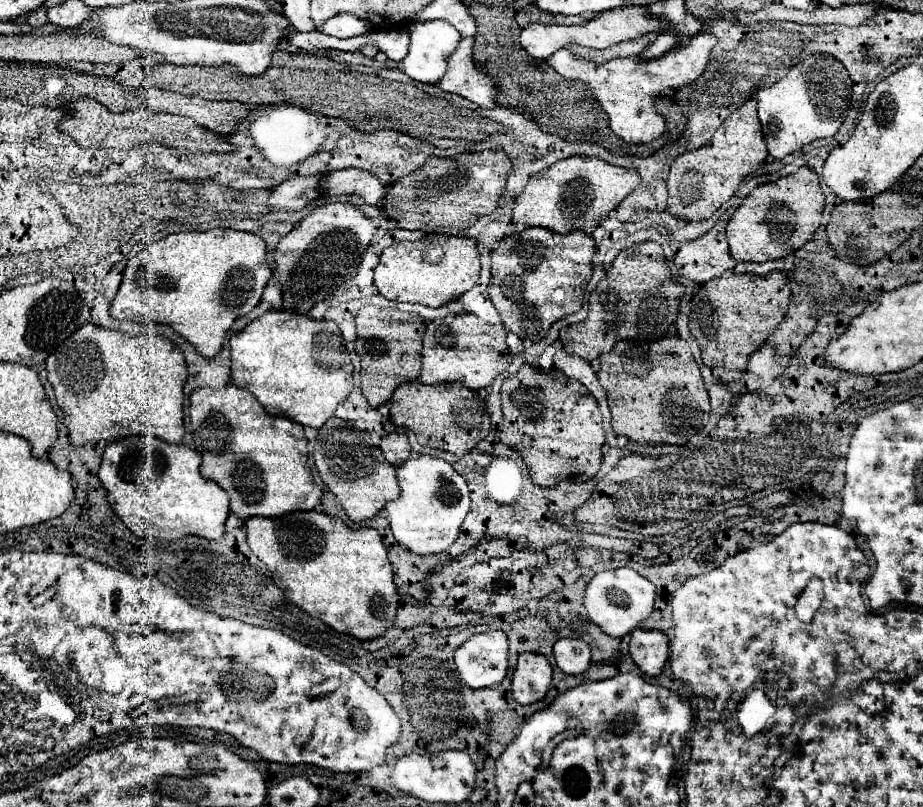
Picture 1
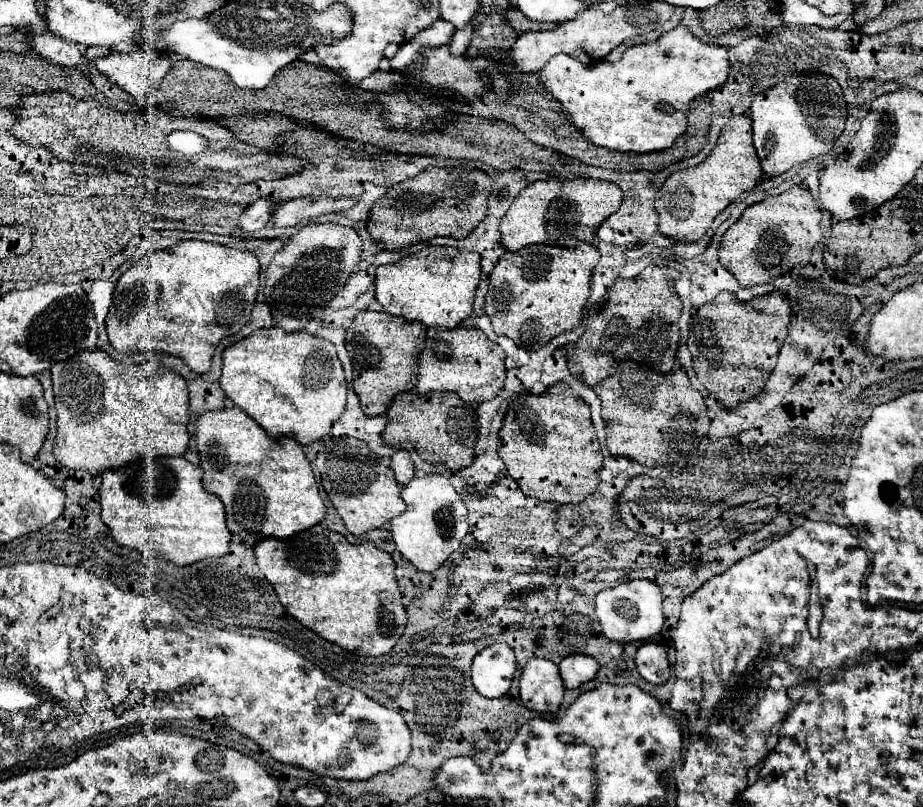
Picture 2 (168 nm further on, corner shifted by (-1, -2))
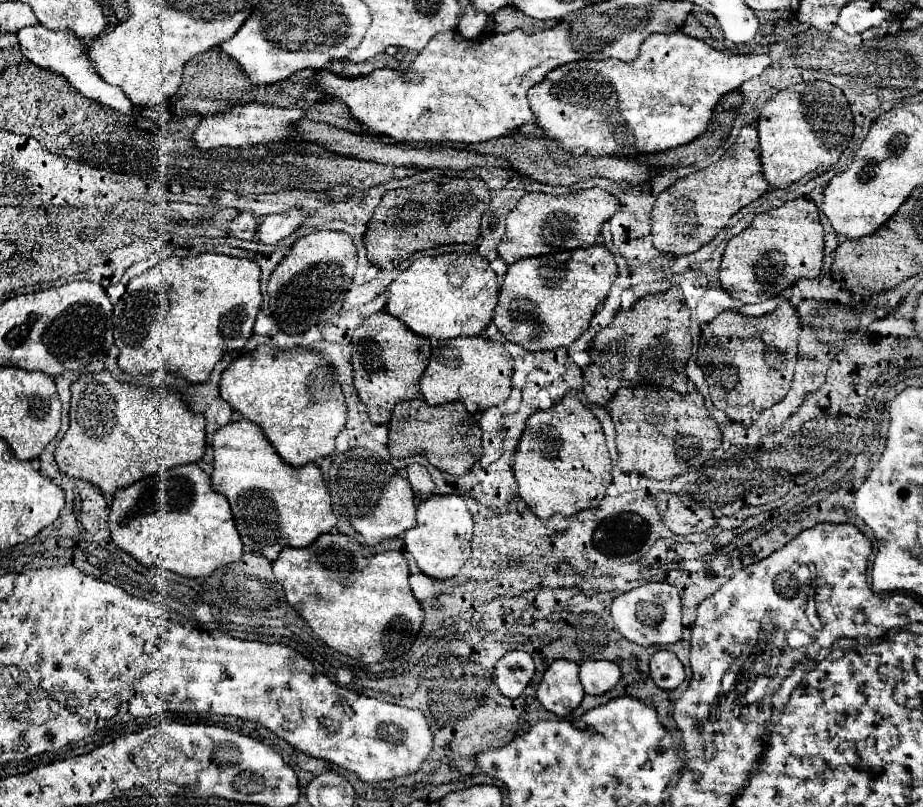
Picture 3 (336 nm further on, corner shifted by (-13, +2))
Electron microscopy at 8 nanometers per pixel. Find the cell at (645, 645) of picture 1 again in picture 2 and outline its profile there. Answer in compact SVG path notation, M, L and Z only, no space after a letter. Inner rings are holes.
M643 643L635 655L637 671L649 683L667 683L669 679L669 659L667 651L659 643Z

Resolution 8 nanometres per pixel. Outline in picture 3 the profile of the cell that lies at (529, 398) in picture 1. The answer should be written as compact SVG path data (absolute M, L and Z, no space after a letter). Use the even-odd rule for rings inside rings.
M571 389L547 411L535 411L515 453L513 471L519 485L519 497L543 521L553 513L573 515L581 509L597 507L611 483L611 457L601 429L601 421Z

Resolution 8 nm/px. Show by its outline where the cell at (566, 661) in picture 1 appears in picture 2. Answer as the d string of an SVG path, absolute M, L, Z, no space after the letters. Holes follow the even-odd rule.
M569 655L565 657L565 661L561 661L559 669L565 681L565 687L579 689L583 683L591 681L597 675L599 663L589 655Z

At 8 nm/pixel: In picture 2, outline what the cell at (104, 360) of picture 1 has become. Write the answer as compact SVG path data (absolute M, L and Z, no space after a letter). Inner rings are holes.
M85 351L69 361L53 365L51 373L55 409L59 417L53 455L59 465L79 465L79 471L87 471L97 477L107 469L121 469L141 457L183 457L189 449L189 403L185 381L181 381L177 373L169 369L147 367L143 363L133 363L127 367L115 363L105 351Z

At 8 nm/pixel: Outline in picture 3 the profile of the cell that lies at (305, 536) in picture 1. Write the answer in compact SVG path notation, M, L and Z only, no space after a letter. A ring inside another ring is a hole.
M325 533L321 537L317 537L311 545L307 547L285 547L281 549L279 553L279 559L273 561L273 573L275 573L275 579L283 585L285 589L285 597L289 601L289 605L311 625L311 629L329 645L333 647L335 651L339 653L345 653L349 657L355 657L359 661L363 661L365 665L371 665L371 663L377 663L377 661L387 661L387 659L395 659L403 653L409 651L409 647L413 645L419 629L421 629L421 623L423 623L423 609L419 605L419 601L413 597L411 593L411 587L409 587L409 565L407 565L407 559L403 557L401 551L385 551L385 553L379 553L379 555L373 555L369 553L361 543L357 543L355 539L351 539L349 535L341 535L341 533Z

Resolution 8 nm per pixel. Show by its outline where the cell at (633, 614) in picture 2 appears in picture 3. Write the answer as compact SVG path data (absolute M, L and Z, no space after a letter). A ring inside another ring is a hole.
M645 583L635 587L611 603L611 617L621 635L637 645L669 645L681 639L681 599L673 585L669 583Z

